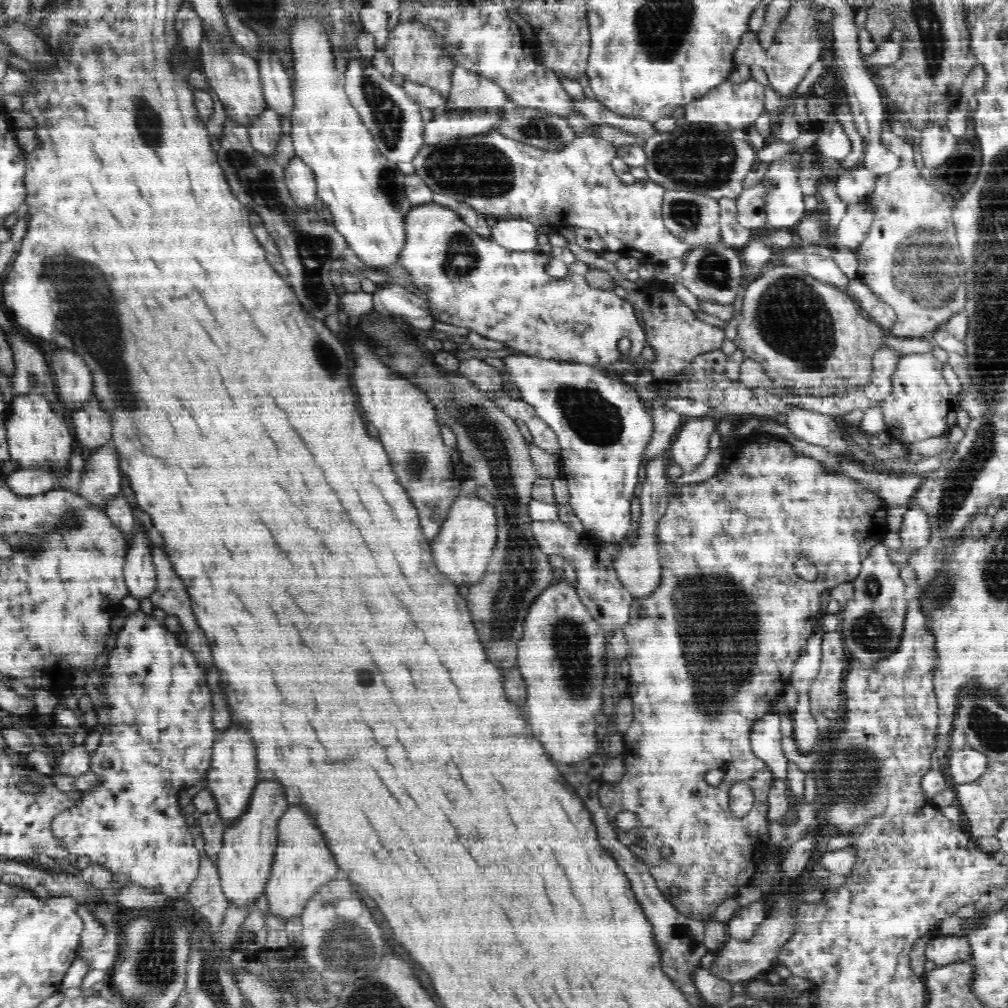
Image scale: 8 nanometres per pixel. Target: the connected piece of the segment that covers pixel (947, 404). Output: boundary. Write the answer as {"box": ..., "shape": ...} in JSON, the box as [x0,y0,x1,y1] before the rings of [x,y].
{"box":[881,354,960,442],"shape":[[[908,354],[900,358],[897,370],[891,378],[891,393],[881,402],[883,422],[886,422],[886,433],[891,442],[913,442],[926,440],[928,438],[947,435],[957,425],[956,412],[960,409],[958,396],[950,391],[950,385],[942,376],[943,363],[938,361],[932,354]]]}

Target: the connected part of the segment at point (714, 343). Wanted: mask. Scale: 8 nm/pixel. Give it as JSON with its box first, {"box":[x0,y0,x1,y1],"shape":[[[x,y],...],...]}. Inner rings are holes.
{"box":[626,276,726,378],"shape":[[[658,276],[650,281],[654,284],[647,281],[639,292],[634,295],[628,293],[626,300],[640,310],[644,318],[647,342],[656,355],[650,367],[654,378],[672,378],[690,366],[696,356],[720,349],[726,338],[725,330],[698,320],[672,292],[670,280]]]}

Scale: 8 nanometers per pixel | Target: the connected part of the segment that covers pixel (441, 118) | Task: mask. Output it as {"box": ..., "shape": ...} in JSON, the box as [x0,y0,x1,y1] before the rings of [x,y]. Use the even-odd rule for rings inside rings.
{"box":[423,110,503,146],"shape":[[[446,110],[443,115],[437,115],[427,122],[423,132],[423,146],[438,144],[456,136],[470,136],[495,130],[495,126],[503,113],[502,110]]]}

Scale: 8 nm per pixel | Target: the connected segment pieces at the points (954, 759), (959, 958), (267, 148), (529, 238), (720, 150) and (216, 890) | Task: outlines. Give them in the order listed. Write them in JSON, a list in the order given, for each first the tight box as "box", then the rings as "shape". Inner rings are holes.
[{"box":[945,746,988,785],"shape":[[[968,746],[964,750],[951,751],[945,768],[949,781],[955,785],[975,782],[985,774],[988,760],[985,754]]]},{"box":[925,935,973,966],"shape":[[[944,935],[933,938],[925,948],[925,956],[936,966],[952,962],[964,962],[973,958],[970,943],[957,935]]]},{"box":[247,105,283,157],"shape":[[[266,105],[257,120],[248,125],[247,129],[253,148],[266,157],[272,157],[280,135],[283,134],[278,113]]]},{"box":[492,218,539,252],"shape":[[[525,218],[502,219],[492,226],[492,240],[514,252],[534,251],[537,246],[539,230],[531,220]]]},{"box":[640,106,758,199],"shape":[[[677,106],[671,114],[675,127],[671,132],[654,133],[640,140],[647,161],[644,165],[646,180],[660,184],[664,189],[692,191],[715,198],[737,199],[744,186],[746,174],[758,160],[756,149],[747,139],[734,139],[729,131],[712,124],[694,124],[684,120],[684,108]]]},{"box":[187,850,230,936],"shape":[[[206,850],[200,852],[201,865],[194,882],[187,892],[189,903],[208,921],[210,932],[216,936],[221,930],[227,908],[230,906],[222,892],[220,875],[213,862],[207,857]]]}]

